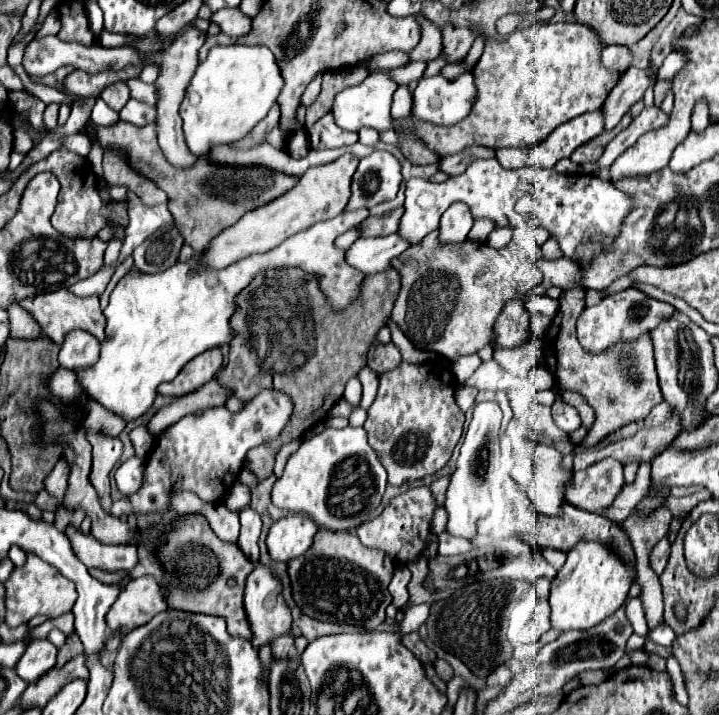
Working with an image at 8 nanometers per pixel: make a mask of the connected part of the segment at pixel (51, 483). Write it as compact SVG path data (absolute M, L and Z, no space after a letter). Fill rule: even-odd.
M61 458L53 472L47 476L45 480L45 490L55 496L57 499L57 507L61 507L63 503L63 496L65 496L65 490L67 490L67 478L69 478L69 466L65 464L65 460Z

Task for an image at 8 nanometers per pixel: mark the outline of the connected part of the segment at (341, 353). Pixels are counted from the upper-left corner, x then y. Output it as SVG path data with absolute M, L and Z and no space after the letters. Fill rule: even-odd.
M287 268L285 272L261 272L259 276L255 276L253 284L249 284L249 288L245 288L245 292L237 296L237 312L233 314L231 320L237 336L233 338L231 344L229 364L217 376L219 384L231 388L233 394L241 400L251 400L261 390L273 388L285 392L293 402L293 414L287 426L281 430L281 434L275 440L269 440L267 444L247 452L245 468L253 472L259 482L263 482L273 474L273 462L277 450L283 444L301 438L315 424L323 422L329 416L335 402L343 396L347 380L353 374L357 376L359 370L365 366L371 342L391 316L393 302L399 292L399 282L401 276L395 268L387 268L385 272L367 276L361 288L361 300L357 300L357 304L351 304L345 312L341 312L341 316L329 316L329 308L325 308L325 296L321 296L321 292L317 290L317 280L313 280L313 276L301 272L299 268Z

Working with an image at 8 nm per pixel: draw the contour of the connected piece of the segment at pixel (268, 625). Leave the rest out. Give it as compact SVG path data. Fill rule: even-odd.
M257 564L255 570L249 574L247 584L245 584L245 612L253 630L253 646L259 648L265 642L273 642L275 638L283 636L285 632L291 630L291 610L287 608L283 600L283 584L277 578L277 574L263 564Z

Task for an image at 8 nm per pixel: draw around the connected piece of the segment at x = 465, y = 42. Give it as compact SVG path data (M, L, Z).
M445 26L443 28L443 44L445 44L445 54L449 56L451 62L461 62L473 40L475 40L475 32L469 28L453 28L453 26Z

